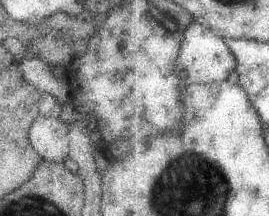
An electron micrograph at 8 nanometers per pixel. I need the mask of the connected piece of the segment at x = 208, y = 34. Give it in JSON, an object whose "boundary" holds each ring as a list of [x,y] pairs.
{"boundary":[[[202,21],[185,28],[181,54],[177,62],[179,76],[189,85],[191,83],[207,84],[212,82],[225,82],[231,73],[236,71],[238,60],[227,41],[212,27]]]}

